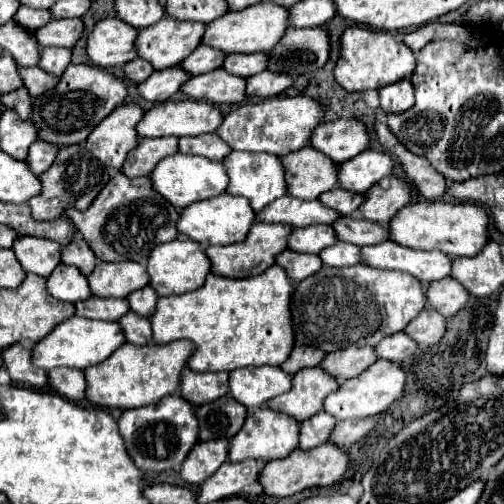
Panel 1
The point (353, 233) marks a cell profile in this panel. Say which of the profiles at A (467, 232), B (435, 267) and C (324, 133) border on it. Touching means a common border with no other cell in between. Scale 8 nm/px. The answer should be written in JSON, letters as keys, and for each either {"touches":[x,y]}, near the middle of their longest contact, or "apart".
{"A":{"touches":[387,232]},"B":{"touches":[374,244]},"C":"apart"}

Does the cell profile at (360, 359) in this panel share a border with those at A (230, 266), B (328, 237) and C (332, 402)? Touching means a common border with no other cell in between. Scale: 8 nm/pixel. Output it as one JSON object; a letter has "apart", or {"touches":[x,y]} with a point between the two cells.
{"A":"apart","B":"apart","C":{"touches":[359,372]}}

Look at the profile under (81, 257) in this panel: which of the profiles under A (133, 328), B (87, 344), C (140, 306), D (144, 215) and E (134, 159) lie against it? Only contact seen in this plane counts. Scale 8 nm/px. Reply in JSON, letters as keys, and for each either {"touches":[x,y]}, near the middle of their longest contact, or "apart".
{"A":"apart","B":"apart","C":"apart","D":{"touches":[88,246]},"E":"apart"}

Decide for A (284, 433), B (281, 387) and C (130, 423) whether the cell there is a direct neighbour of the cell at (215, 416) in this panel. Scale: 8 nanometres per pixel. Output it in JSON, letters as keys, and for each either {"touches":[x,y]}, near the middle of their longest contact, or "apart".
{"A":{"touches":[240,427]},"B":{"touches":[236,400]},"C":{"touches":[198,423]}}

